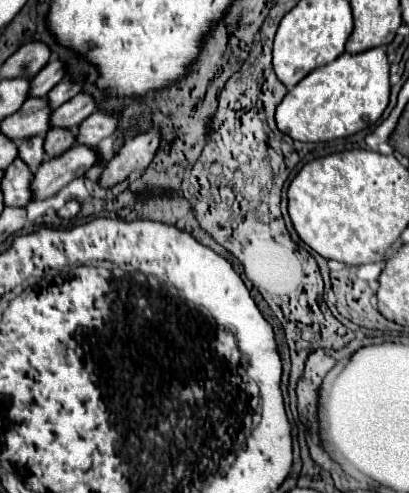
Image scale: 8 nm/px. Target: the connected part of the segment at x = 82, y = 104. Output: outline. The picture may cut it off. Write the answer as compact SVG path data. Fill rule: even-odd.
M79 93L71 101L63 103L59 109L53 111L51 125L55 127L77 127L81 121L85 121L91 113L97 111L97 101L89 93Z

